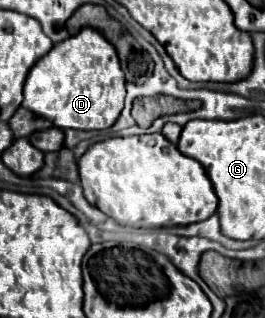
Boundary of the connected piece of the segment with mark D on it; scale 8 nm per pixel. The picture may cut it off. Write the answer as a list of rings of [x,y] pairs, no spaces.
[[[83,28],[77,36],[71,36],[51,48],[47,56],[43,56],[29,72],[29,78],[25,80],[23,96],[25,100],[22,106],[27,110],[47,118],[53,122],[53,126],[67,130],[105,130],[115,124],[123,110],[123,100],[126,96],[126,80],[123,70],[119,66],[119,58],[115,48],[93,28]]]

